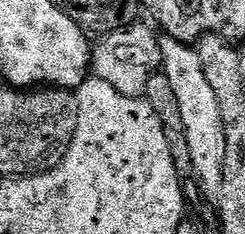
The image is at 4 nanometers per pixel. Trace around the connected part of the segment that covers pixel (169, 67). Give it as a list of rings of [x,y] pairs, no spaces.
[[[160,39],[160,61],[162,72],[170,79],[178,97],[179,112],[182,113],[183,128],[190,145],[191,160],[194,161],[195,173],[204,185],[219,185],[223,181],[223,169],[226,158],[226,128],[223,125],[221,106],[213,87],[206,81],[202,71],[202,61],[195,46],[177,39]]]

